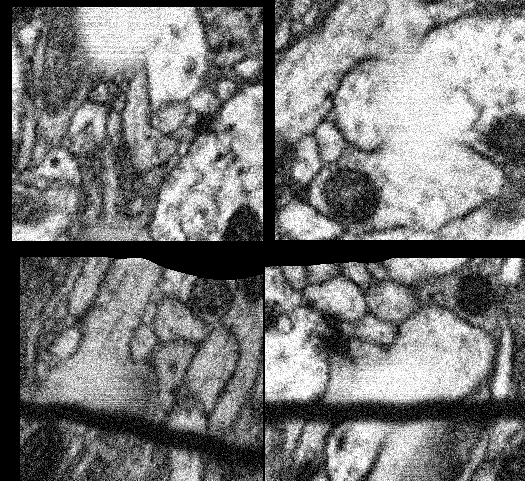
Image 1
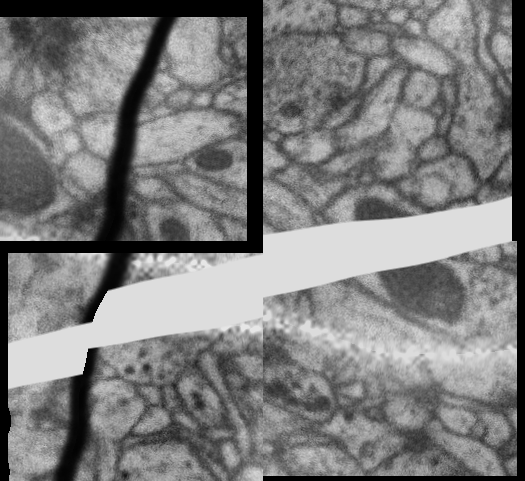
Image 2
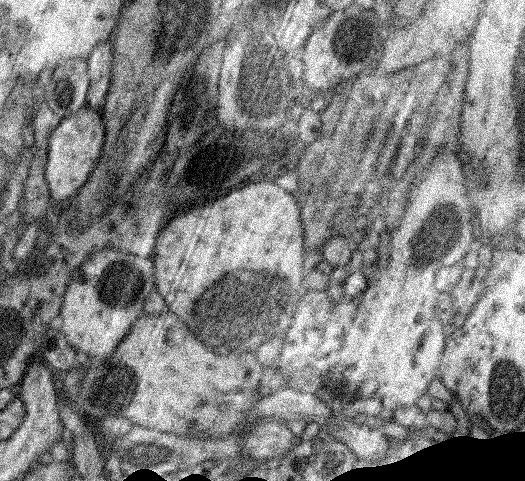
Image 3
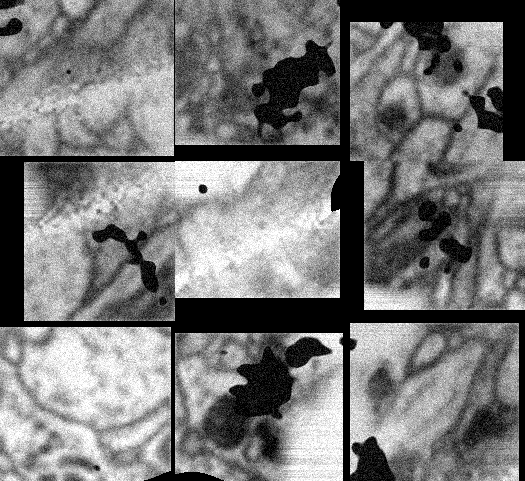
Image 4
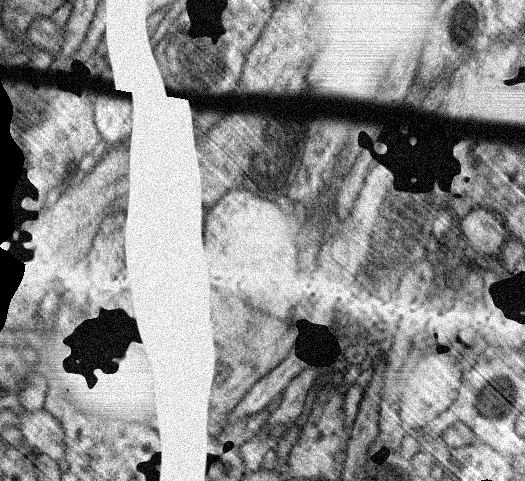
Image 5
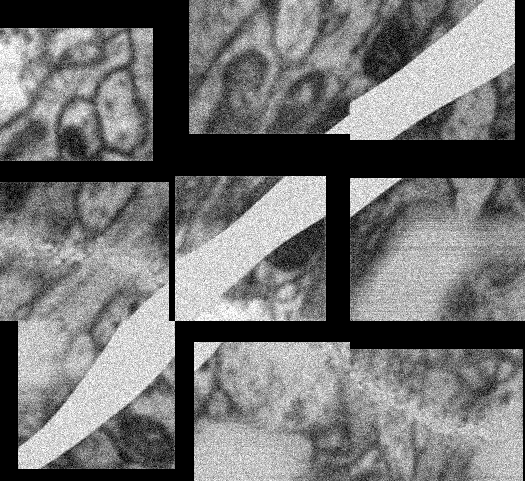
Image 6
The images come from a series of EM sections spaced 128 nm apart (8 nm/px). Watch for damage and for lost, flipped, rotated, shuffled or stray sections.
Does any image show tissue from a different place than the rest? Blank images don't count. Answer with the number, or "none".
2

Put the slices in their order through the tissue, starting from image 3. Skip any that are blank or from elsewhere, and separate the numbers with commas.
3, 1, 6, 4, 5

